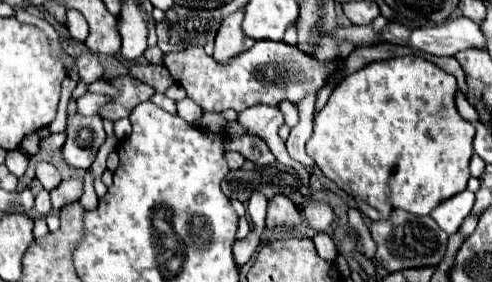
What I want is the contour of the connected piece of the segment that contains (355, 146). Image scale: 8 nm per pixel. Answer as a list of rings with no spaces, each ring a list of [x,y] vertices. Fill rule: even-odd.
[[[408,55],[374,61],[344,77],[334,87],[326,107],[314,117],[314,133],[306,143],[306,151],[328,179],[358,199],[360,211],[372,221],[388,219],[392,209],[430,215],[436,205],[464,191],[470,179],[468,161],[474,155],[472,139],[476,129],[470,121],[460,117],[456,109],[456,91],[456,77],[426,59]]]

